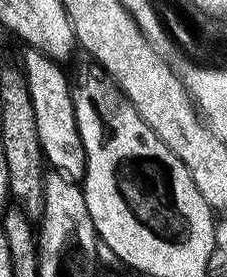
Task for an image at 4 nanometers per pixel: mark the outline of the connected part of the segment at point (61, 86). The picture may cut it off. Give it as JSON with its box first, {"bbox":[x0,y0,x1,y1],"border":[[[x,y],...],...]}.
{"bbox":[19,48,87,182],"border":[[[26,48],[25,54],[19,57],[19,64],[25,73],[27,90],[31,95],[35,109],[36,126],[42,155],[52,172],[63,175],[67,181],[84,182],[87,171],[87,151],[83,147],[83,139],[79,135],[79,127],[75,123],[75,107],[70,78],[58,62],[43,55],[38,49]]]}

